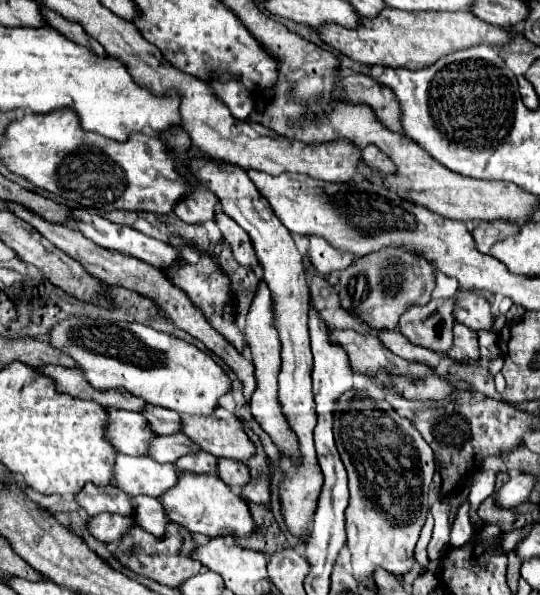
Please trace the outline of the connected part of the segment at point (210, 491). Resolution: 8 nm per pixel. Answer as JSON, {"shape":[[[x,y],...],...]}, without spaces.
{"shape":[[[180,474],[178,484],[160,496],[160,504],[164,506],[170,522],[184,526],[192,534],[200,532],[216,538],[222,536],[222,530],[226,530],[232,536],[248,538],[256,530],[248,504],[240,496],[236,496],[220,478],[204,478],[202,474]]]}

